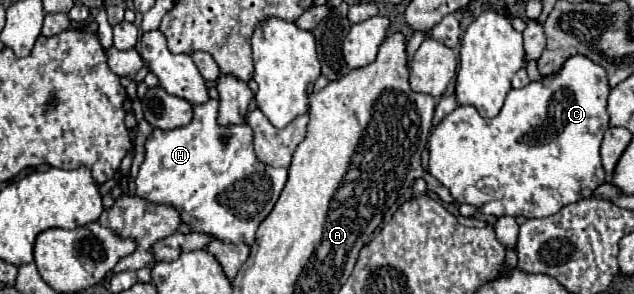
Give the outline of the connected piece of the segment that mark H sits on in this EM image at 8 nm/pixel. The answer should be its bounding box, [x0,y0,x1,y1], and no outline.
[135,100,287,246]

